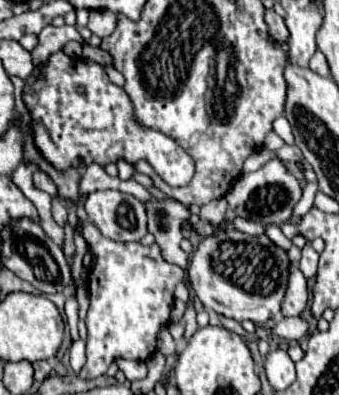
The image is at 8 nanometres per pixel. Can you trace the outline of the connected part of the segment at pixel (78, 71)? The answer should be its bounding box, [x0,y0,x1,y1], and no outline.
[25,52,195,186]

